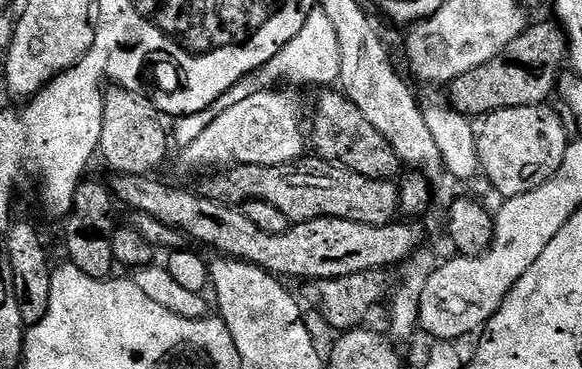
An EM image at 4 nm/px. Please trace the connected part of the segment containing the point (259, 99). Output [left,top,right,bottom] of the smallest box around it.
[183,89,305,169]

